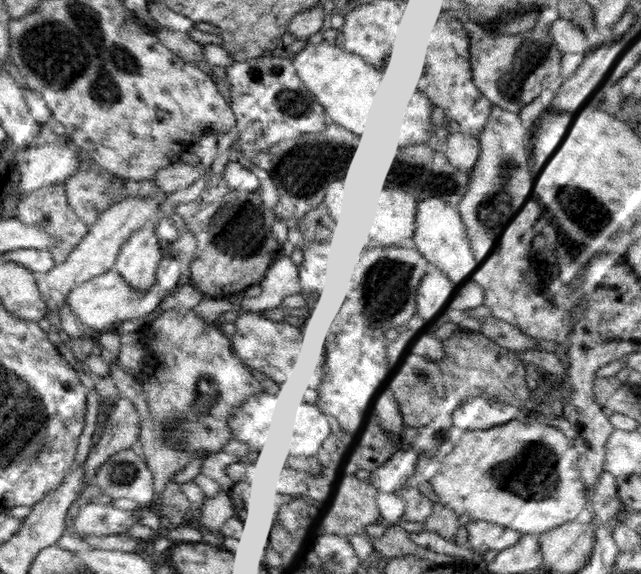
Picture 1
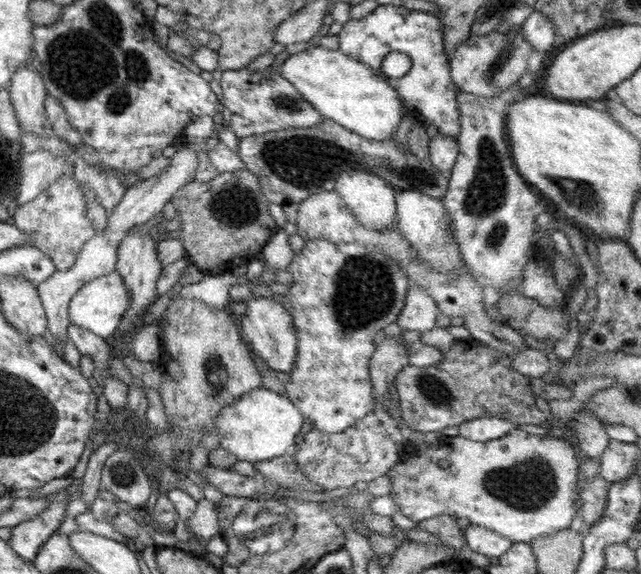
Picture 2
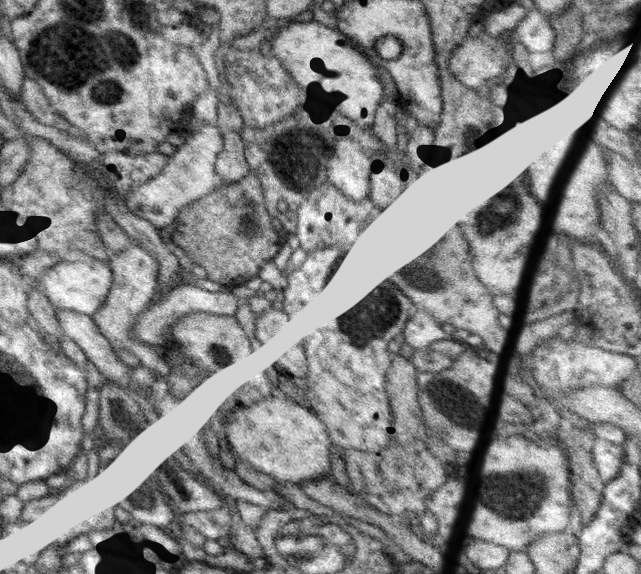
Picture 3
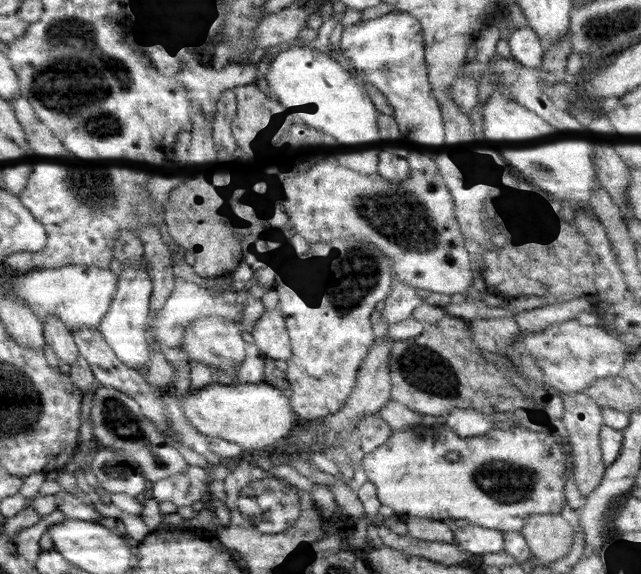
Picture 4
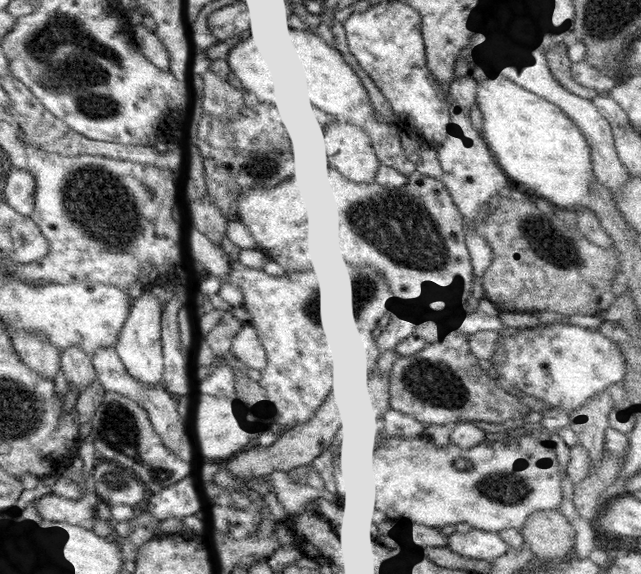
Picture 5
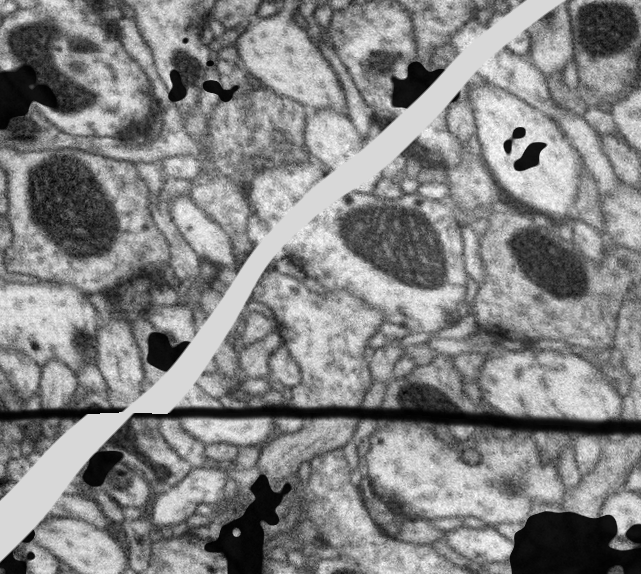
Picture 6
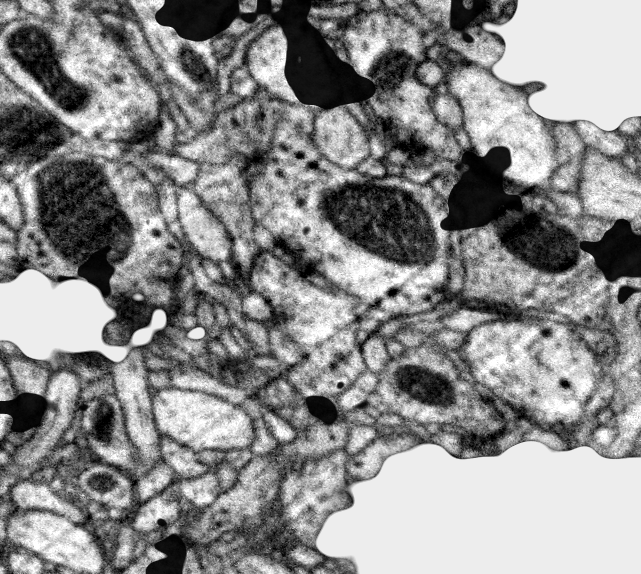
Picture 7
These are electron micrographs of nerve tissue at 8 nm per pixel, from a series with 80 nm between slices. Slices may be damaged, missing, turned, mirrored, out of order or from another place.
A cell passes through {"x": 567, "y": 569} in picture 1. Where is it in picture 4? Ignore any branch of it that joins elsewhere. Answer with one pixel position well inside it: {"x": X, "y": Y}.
{"x": 549, "y": 537}

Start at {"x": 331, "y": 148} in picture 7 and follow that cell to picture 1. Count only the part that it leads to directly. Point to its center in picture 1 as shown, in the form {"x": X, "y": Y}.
{"x": 388, "y": 215}

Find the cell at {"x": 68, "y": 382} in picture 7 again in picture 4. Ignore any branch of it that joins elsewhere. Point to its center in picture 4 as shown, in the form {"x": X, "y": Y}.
{"x": 57, "y": 336}

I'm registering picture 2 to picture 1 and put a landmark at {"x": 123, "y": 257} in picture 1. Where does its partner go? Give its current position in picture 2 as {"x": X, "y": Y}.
{"x": 124, "y": 251}

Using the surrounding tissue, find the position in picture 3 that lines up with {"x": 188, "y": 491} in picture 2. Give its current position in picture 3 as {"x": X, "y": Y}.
{"x": 220, "y": 509}

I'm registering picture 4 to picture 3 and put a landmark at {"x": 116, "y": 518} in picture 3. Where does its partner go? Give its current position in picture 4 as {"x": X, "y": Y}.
{"x": 95, "y": 489}

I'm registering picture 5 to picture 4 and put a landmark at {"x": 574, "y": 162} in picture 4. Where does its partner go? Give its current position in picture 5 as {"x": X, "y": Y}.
{"x": 584, "y": 180}

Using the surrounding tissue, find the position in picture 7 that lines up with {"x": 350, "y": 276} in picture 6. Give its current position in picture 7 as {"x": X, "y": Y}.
{"x": 345, "y": 261}

